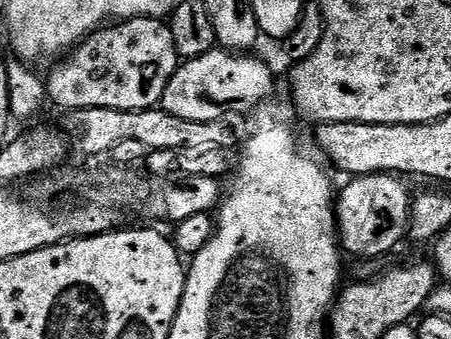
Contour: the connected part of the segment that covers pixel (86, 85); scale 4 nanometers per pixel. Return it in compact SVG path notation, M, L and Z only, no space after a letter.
M133 16L129 20L101 26L85 36L64 58L46 76L46 96L60 108L80 108L79 110L112 108L116 112L141 112L155 108L163 101L164 90L178 67L178 53L171 27L163 19L150 16Z

